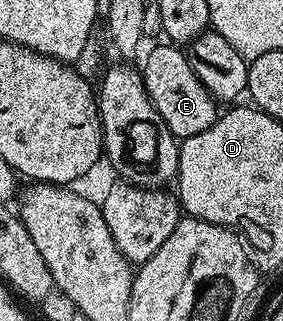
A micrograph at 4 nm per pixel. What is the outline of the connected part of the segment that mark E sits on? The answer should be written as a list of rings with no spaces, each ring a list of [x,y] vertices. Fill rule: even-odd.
[[[162,43],[153,47],[141,63],[143,81],[154,108],[164,118],[176,139],[184,140],[207,130],[219,115],[219,109],[216,108],[216,99],[192,69],[188,55],[176,45]]]

